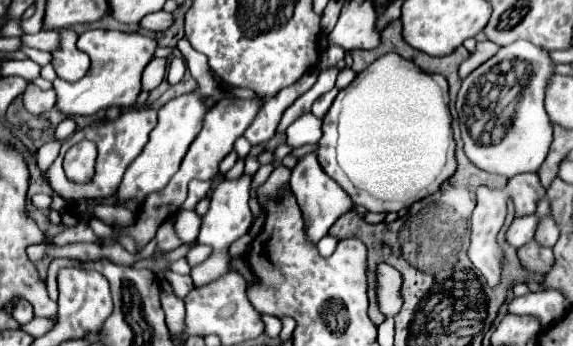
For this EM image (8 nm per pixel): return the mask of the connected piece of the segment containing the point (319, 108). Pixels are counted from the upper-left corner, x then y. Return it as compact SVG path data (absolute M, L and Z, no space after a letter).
M334 87L332 91L328 91L328 93L324 93L322 97L318 97L318 99L314 101L314 105L312 105L312 113L314 113L316 117L324 117L324 115L328 113L328 109L330 109L336 93L338 93L338 89Z

